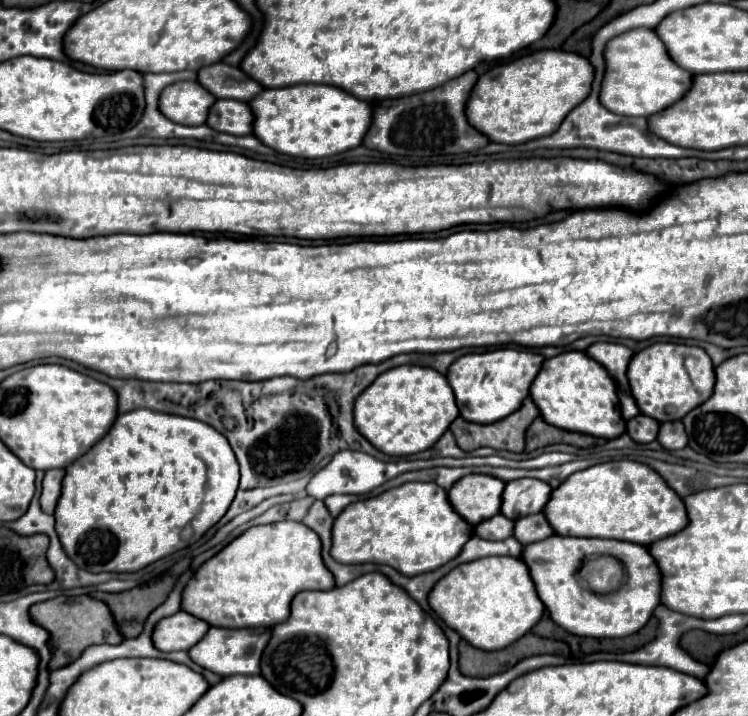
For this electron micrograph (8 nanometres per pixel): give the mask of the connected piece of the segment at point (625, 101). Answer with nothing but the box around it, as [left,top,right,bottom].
[600,28,692,114]

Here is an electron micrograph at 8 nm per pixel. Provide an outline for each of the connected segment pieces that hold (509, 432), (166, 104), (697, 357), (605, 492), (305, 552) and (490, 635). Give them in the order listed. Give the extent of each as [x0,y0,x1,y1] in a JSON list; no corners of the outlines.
[[450,400,540,452],[158,82,216,126],[628,342,714,422],[542,460,686,546],[182,520,334,628],[428,556,544,650]]

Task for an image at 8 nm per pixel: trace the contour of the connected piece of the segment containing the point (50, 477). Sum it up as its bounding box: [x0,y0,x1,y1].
[40,468,64,514]

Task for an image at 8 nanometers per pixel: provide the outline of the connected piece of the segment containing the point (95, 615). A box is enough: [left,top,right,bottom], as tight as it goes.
[30,596,120,670]

